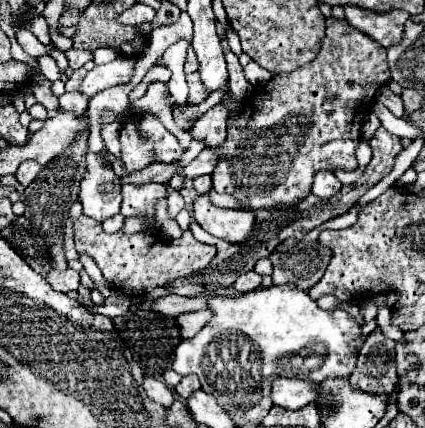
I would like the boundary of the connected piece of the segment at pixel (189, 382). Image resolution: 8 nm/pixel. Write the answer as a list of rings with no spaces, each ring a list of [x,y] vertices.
[[[195,374],[185,376],[185,378],[175,386],[177,394],[183,396],[183,398],[189,398],[189,396],[191,396],[195,390],[199,390],[199,388],[201,388],[201,382],[199,382],[199,376],[195,376]]]

